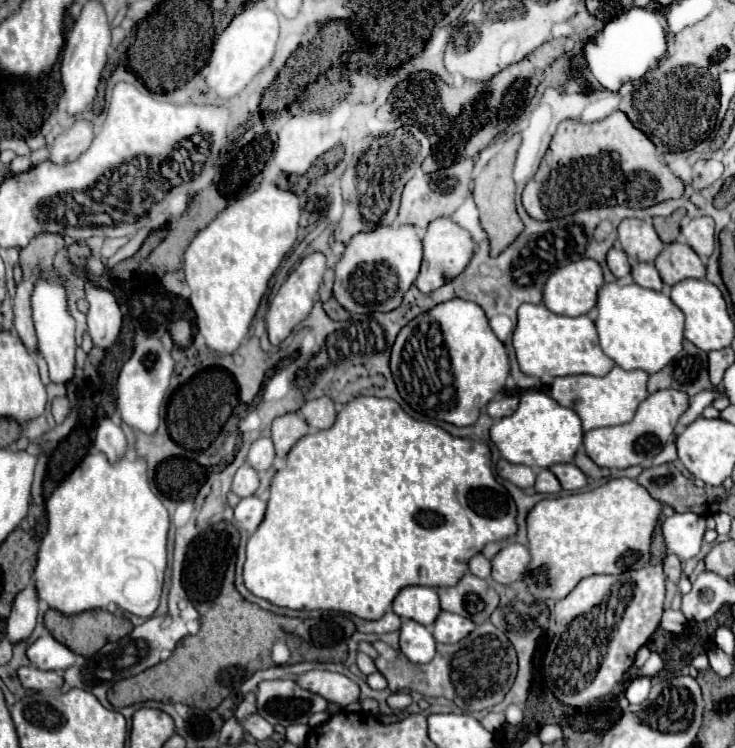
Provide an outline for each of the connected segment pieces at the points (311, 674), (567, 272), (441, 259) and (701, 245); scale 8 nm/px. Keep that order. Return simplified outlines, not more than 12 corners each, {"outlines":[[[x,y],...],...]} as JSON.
{"outlines":[[[308,671],[298,685],[342,707],[360,687],[342,673]],[[592,259],[560,267],[542,303],[558,315],[586,315],[604,285]],[[442,217],[428,225],[414,285],[432,293],[464,271],[474,241]],[[712,217],[686,219],[686,243],[708,259],[716,245]]]}

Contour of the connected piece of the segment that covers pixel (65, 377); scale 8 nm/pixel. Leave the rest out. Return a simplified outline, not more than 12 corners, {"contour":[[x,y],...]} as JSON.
{"contour":[[36,281],[38,347],[52,383],[74,377],[74,319],[64,287]]}

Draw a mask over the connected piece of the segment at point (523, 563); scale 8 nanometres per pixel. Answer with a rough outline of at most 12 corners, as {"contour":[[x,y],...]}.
{"contour":[[510,543],[492,559],[492,579],[510,585],[530,565],[528,547]]}

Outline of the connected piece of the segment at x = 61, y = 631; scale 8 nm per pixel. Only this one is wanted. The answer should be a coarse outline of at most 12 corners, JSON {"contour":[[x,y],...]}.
{"contour":[[100,609],[62,615],[44,627],[76,655],[92,657],[132,629]]}

